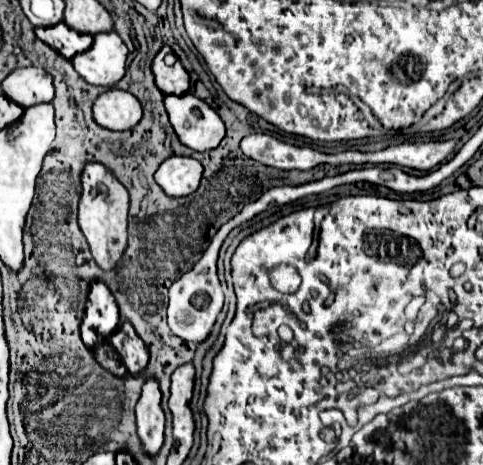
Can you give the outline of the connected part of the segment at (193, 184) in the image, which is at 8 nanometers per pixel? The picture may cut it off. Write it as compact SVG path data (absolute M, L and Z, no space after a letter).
M170 156L154 174L158 186L172 198L188 196L198 190L202 178L202 164L194 158Z

